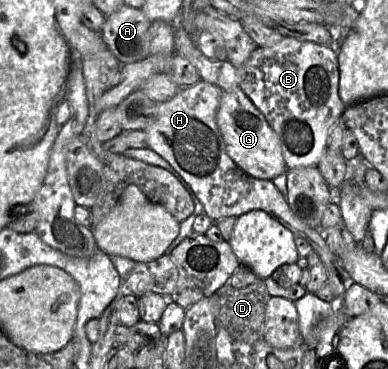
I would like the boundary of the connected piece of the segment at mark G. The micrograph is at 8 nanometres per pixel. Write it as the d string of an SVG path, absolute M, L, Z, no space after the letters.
M240 88L223 91L216 122L228 156L250 176L273 180L288 170L276 133Z

